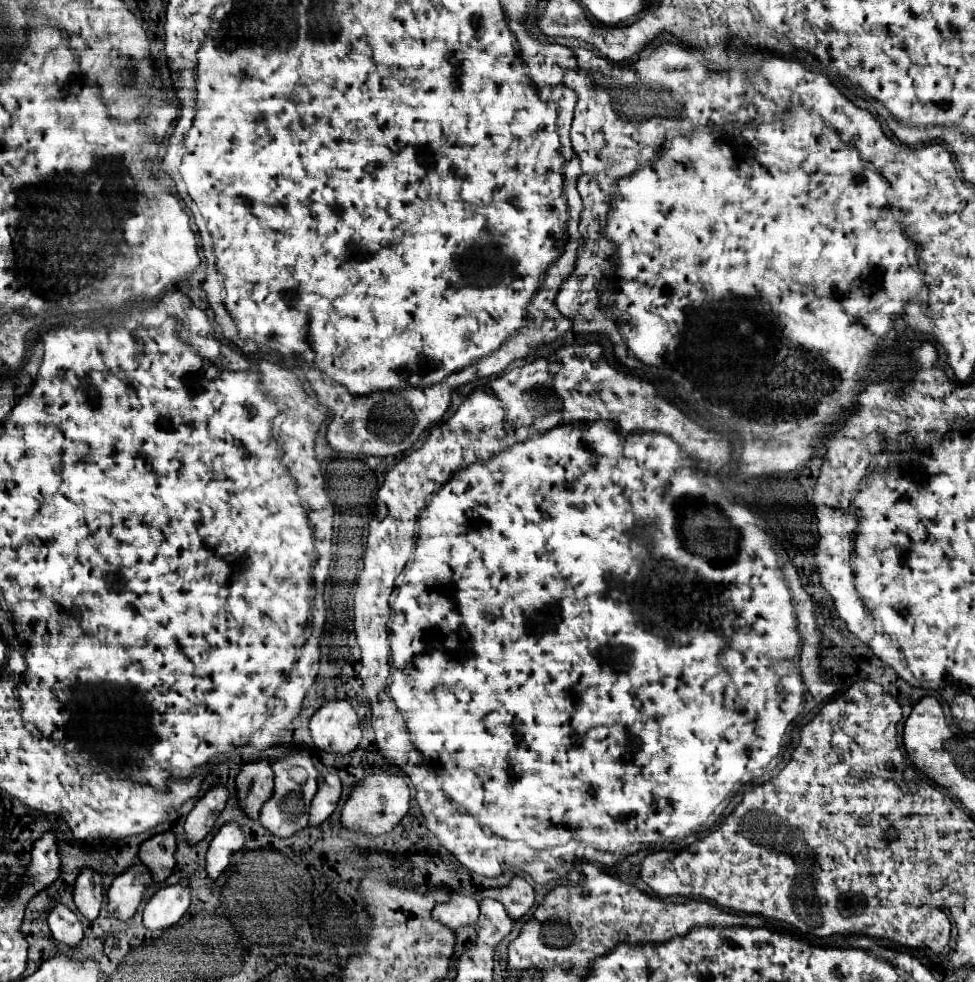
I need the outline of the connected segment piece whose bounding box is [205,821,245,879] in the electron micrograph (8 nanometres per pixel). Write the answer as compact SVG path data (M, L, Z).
M237 821L225 823L209 843L209 851L205 857L205 871L209 879L217 879L223 869L229 865L233 853L241 851L245 845L245 833Z

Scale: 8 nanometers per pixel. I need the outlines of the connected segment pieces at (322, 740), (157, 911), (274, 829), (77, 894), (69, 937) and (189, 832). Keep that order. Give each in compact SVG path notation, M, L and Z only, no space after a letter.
M343 699L325 701L311 717L309 729L317 749L349 753L357 749L361 741L359 717L349 701Z
M187 879L159 889L143 909L147 929L167 929L175 925L191 905L191 887Z
M291 753L281 761L273 763L275 773L275 793L273 797L261 807L259 821L277 837L291 837L293 833L307 827L309 821L309 803L317 793L317 769L313 759L303 753Z
M83 869L81 875L75 881L75 889L73 889L73 899L77 909L81 911L83 917L87 917L89 921L97 919L101 903L103 903L103 873L95 871L95 869Z
M57 905L49 913L49 929L57 941L63 941L67 945L77 945L83 939L83 927L77 915L67 905Z
M213 785L191 809L185 821L185 835L191 845L205 839L217 821L217 815L225 809L229 799L229 789L225 785Z

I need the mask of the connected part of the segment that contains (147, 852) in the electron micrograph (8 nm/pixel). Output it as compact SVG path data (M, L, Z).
M173 831L157 833L141 845L139 859L141 863L147 865L155 881L165 881L173 873L175 849L177 849L177 837Z

